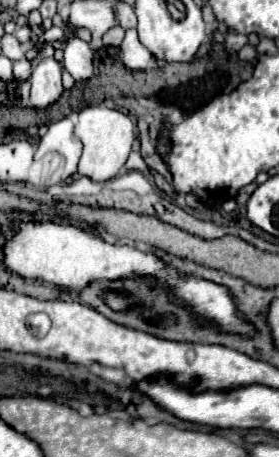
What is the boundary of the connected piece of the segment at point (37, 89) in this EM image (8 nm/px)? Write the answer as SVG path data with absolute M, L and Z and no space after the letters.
M51 57L41 61L31 75L31 107L45 109L63 95L61 65Z

